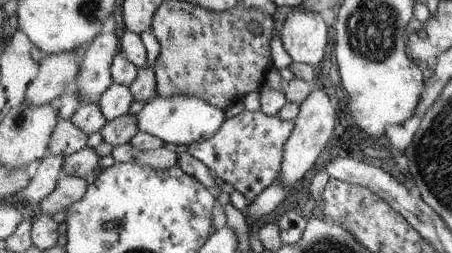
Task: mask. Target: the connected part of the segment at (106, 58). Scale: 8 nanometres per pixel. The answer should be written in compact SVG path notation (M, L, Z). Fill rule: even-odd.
M115 31L99 34L86 49L78 91L82 103L98 102L103 94L115 83L113 68L115 56L121 51L122 39Z

